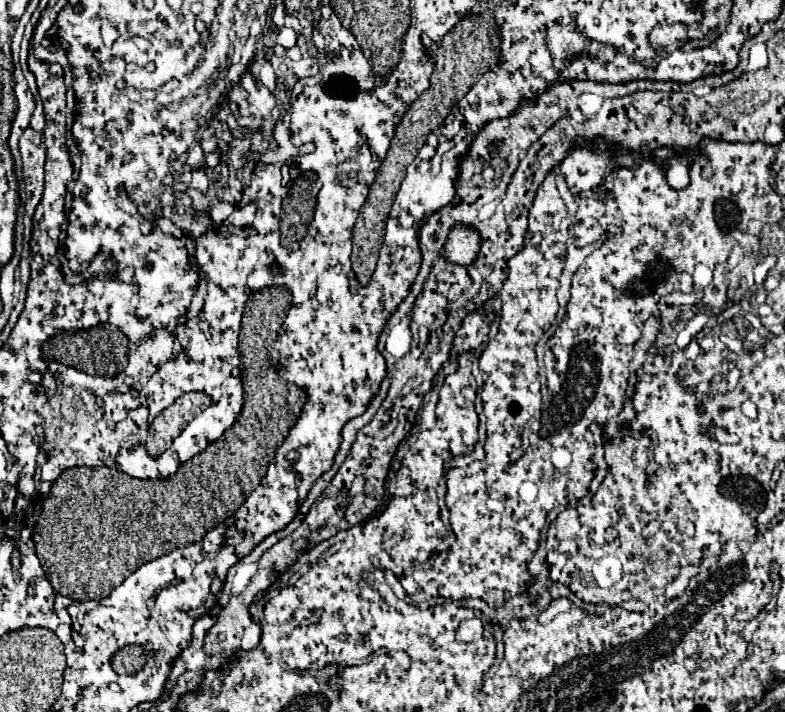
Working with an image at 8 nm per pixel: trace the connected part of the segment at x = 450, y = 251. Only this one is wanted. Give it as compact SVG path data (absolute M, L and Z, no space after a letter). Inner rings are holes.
M453 228L445 244L445 256L457 264L471 264L477 258L479 238L471 228Z

